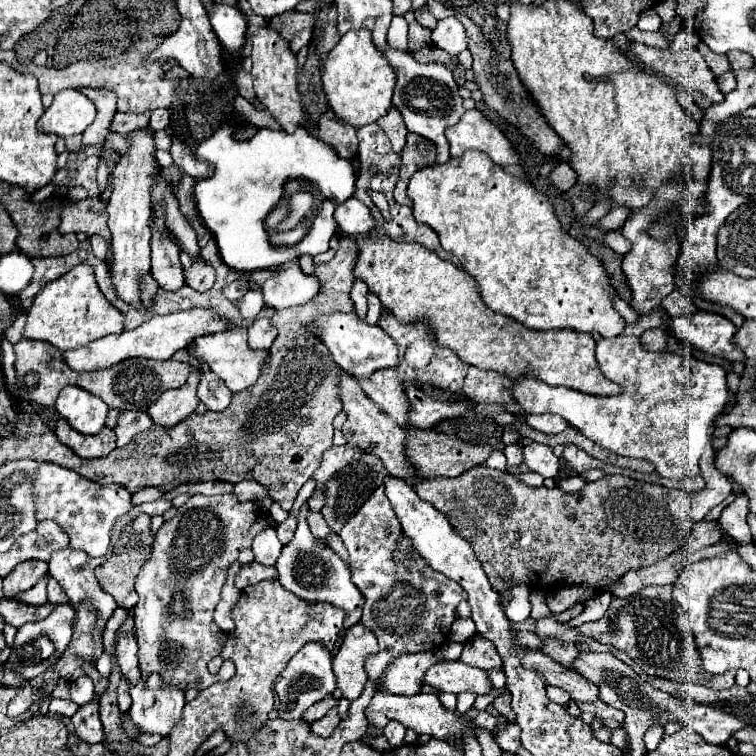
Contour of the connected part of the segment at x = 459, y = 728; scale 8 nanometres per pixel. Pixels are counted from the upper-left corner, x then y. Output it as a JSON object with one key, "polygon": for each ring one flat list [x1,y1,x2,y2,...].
{"polygon":[[376,692,374,700,370,702,370,710,366,710,368,722,372,726,384,728,390,720,398,720,400,724,404,724,406,728,414,730,416,734,428,734,432,738,444,740,454,748,464,748,464,736,470,730,474,732,474,726,470,724,470,720,466,720,466,716,460,716,456,712,450,712,448,708,444,708,438,700,436,694,414,694,414,696,394,696,394,694,386,694,386,692]]}

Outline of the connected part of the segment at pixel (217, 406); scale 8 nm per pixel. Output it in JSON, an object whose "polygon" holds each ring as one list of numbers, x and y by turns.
{"polygon":[[212,372,202,376,200,388,198,388,198,398,206,404,208,410,224,410,232,402,232,392,226,388,224,380,214,376]]}

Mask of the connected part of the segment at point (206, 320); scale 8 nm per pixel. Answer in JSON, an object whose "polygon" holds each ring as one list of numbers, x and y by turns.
{"polygon":[[192,308,184,312,174,312,166,316,152,316,144,324,140,324,134,330,124,330,120,334,110,334,106,338,98,338,82,348,76,348,74,352,64,352,64,360,72,370,86,372,86,370,102,370,110,368,120,360,126,358,152,358,152,360,166,360,170,358,176,350,186,348,186,344,192,338,204,336,204,334,216,334,222,330,230,330,234,324,226,324,224,318,220,318,214,310,202,310,202,308]]}

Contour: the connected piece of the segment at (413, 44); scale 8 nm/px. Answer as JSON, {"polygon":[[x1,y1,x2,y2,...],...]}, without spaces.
{"polygon":[[418,22,410,24,410,32,408,32,408,52,416,52,424,46,430,46,430,30,422,28]]}

